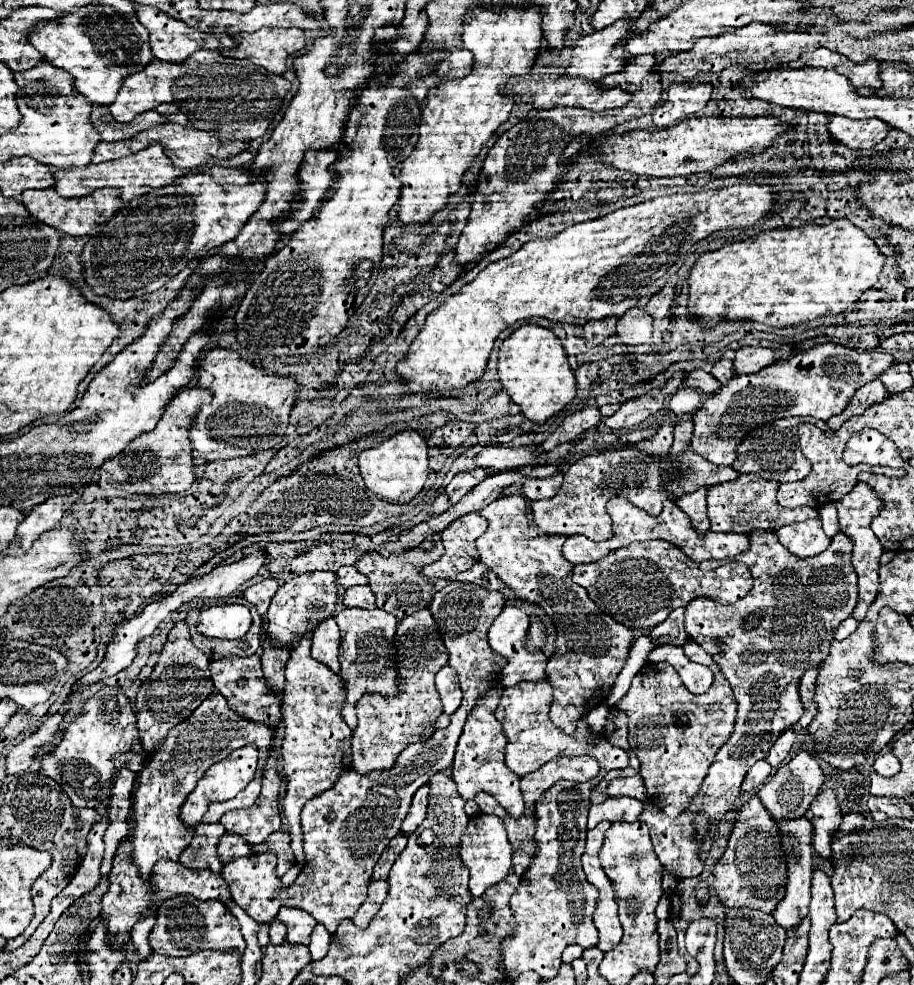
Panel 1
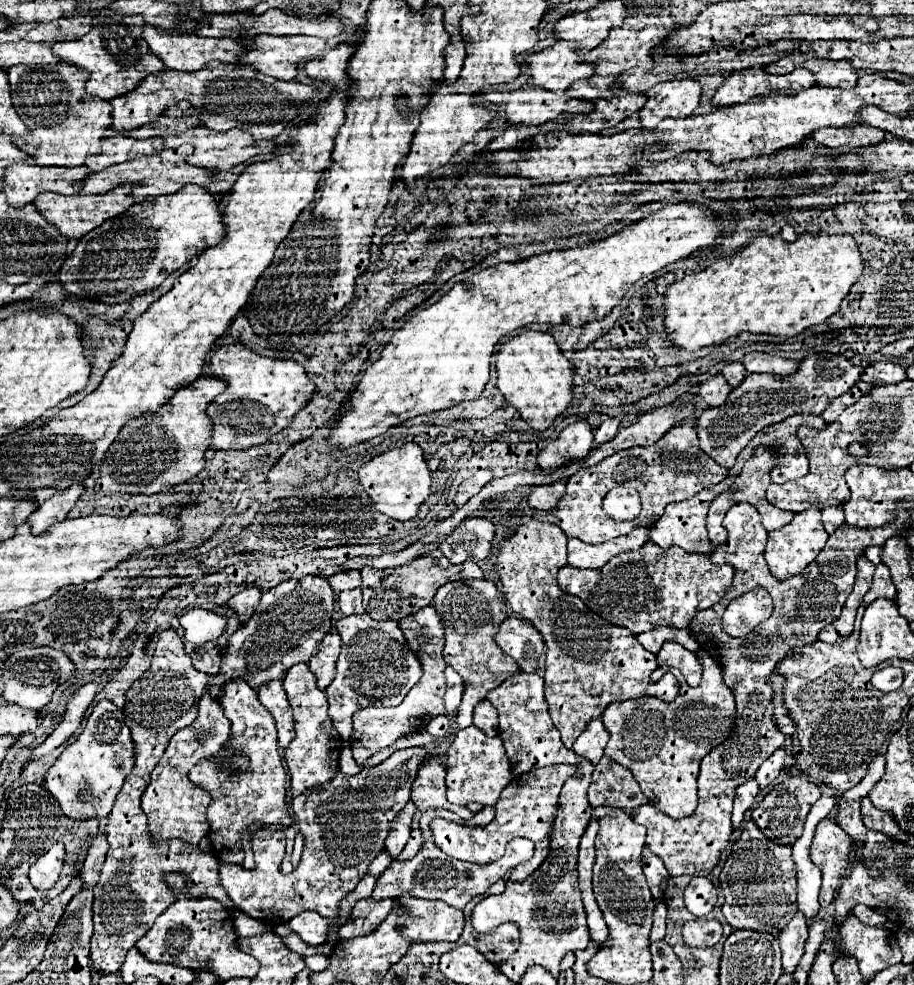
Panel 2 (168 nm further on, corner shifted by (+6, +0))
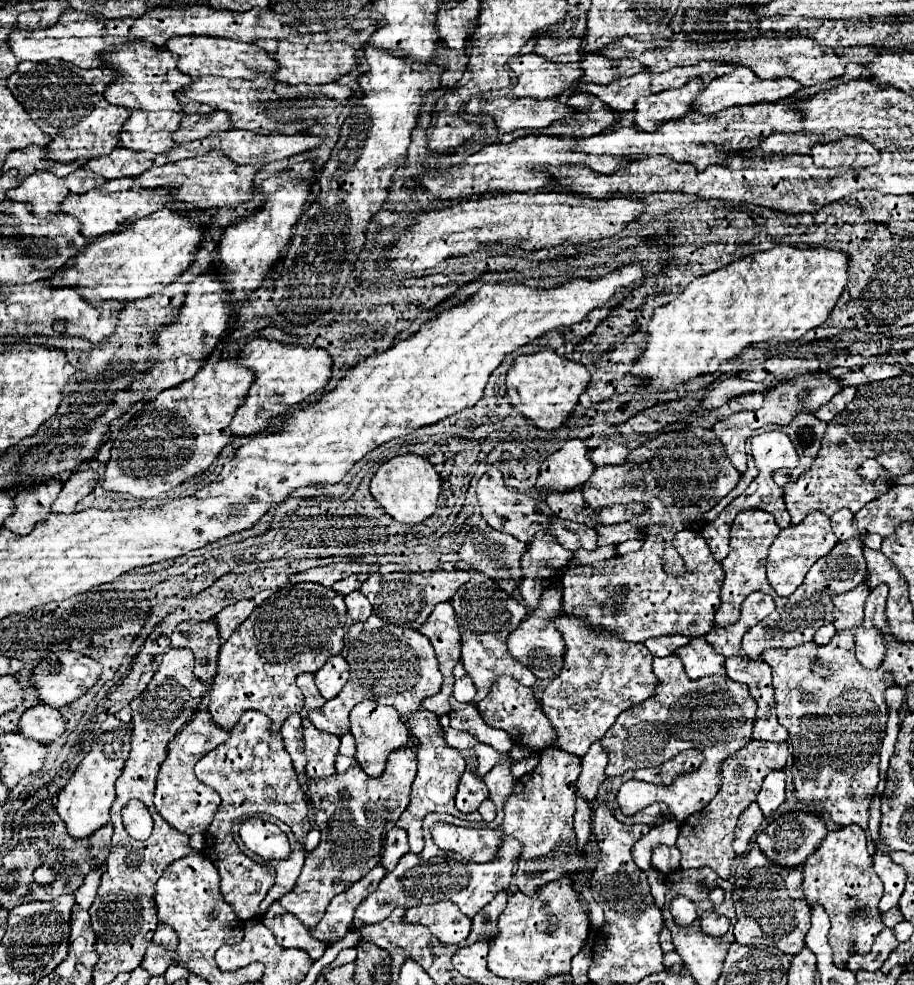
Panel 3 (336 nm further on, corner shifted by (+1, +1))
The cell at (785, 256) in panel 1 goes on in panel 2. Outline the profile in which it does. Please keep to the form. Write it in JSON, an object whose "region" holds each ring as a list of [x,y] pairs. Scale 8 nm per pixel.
{"region":[[[801,234],[795,242],[785,242],[779,236],[753,238],[745,248],[735,254],[717,260],[703,272],[695,276],[685,276],[683,280],[671,284],[665,290],[665,340],[669,346],[679,350],[695,352],[703,346],[723,344],[741,332],[753,334],[775,334],[775,336],[795,336],[803,330],[825,322],[833,316],[841,300],[847,296],[849,288],[863,274],[863,260],[857,250],[853,236],[827,236],[827,234]]]}

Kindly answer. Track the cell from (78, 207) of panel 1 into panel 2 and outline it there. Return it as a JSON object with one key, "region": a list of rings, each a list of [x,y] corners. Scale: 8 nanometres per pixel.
{"region":[[[130,184],[116,186],[111,192],[105,192],[105,194],[81,194],[79,192],[79,194],[71,194],[71,196],[61,196],[61,194],[53,194],[53,192],[43,192],[35,200],[39,214],[45,216],[47,222],[51,222],[63,236],[67,236],[71,240],[81,240],[87,232],[101,226],[105,220],[119,216],[133,204],[135,204],[135,200]]]}

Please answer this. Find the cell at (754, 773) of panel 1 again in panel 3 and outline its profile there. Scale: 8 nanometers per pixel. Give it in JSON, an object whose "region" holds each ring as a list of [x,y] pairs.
{"region":[[[752,801],[742,811],[742,815],[738,819],[738,825],[736,825],[736,837],[734,837],[734,851],[738,855],[742,855],[748,849],[754,833],[760,831],[762,819],[764,819],[764,815],[762,815],[762,809],[758,809],[758,801]]]}

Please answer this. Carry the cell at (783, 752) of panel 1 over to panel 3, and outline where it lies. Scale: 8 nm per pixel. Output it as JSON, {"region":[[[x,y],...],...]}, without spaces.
{"region":[[[778,769],[778,771],[770,771],[762,783],[762,789],[758,791],[758,805],[760,809],[764,811],[764,817],[774,813],[780,803],[784,801],[784,771]]]}

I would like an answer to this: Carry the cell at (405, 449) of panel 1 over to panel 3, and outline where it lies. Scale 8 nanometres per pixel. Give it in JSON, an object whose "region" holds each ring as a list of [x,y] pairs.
{"region":[[[414,453],[388,459],[378,467],[378,471],[370,481],[370,493],[384,507],[384,511],[396,521],[410,525],[422,523],[426,517],[430,517],[436,511],[440,489],[442,489],[442,481],[440,475],[434,471],[434,465],[426,457]]]}

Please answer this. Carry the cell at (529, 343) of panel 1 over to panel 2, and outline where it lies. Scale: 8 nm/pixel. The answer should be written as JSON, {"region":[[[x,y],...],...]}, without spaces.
{"region":[[[527,330],[501,344],[497,352],[497,388],[533,430],[547,430],[571,402],[573,366],[553,336]]]}

